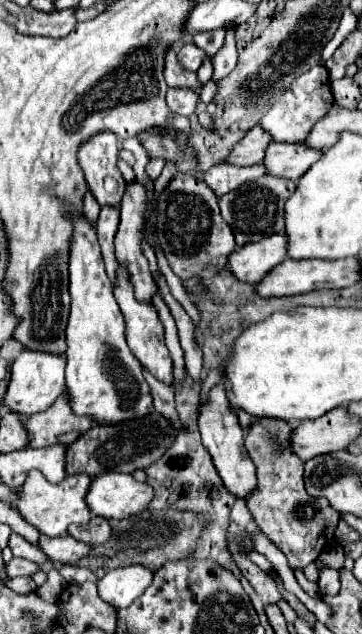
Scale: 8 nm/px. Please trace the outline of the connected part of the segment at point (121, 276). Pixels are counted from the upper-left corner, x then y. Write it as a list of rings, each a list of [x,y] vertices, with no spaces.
[[[119,263],[117,267],[117,283],[115,283],[115,299],[125,315],[125,323],[127,323],[127,343],[131,353],[141,361],[141,365],[155,375],[159,381],[171,385],[173,383],[173,361],[169,355],[169,349],[165,345],[165,337],[163,337],[163,323],[159,321],[159,313],[155,309],[153,303],[145,303],[145,301],[137,301],[133,295],[133,285],[129,281],[129,273],[127,267]]]

